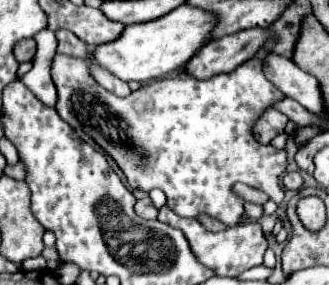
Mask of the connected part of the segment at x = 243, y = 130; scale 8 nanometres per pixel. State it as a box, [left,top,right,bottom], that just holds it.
[52,54,288,226]

